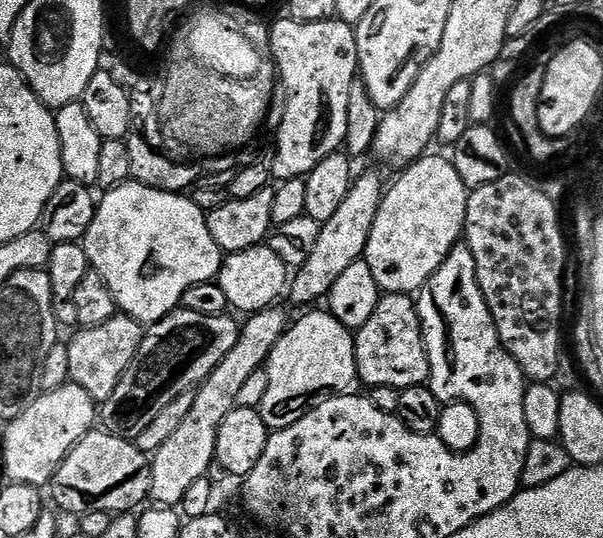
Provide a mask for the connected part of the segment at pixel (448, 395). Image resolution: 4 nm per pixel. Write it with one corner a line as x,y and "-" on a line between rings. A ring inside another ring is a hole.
461,242
452,247
440,269
424,283
415,302
416,313
420,315
420,330
424,333
424,343
428,349
432,392
442,402
470,402
473,408
483,409
484,392
467,384
468,375
478,375
479,364
488,367
480,372
484,380
496,380
506,375
509,354
500,345
498,330
476,281
474,254
467,244

